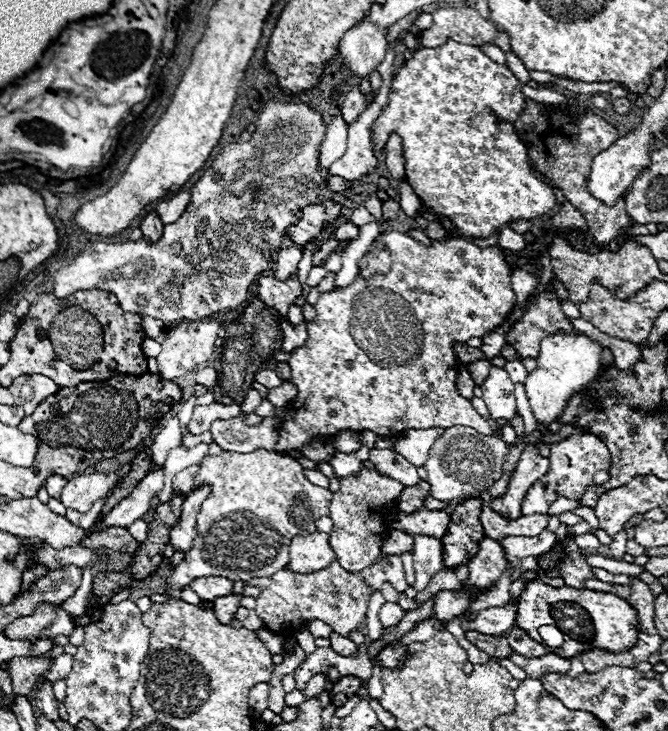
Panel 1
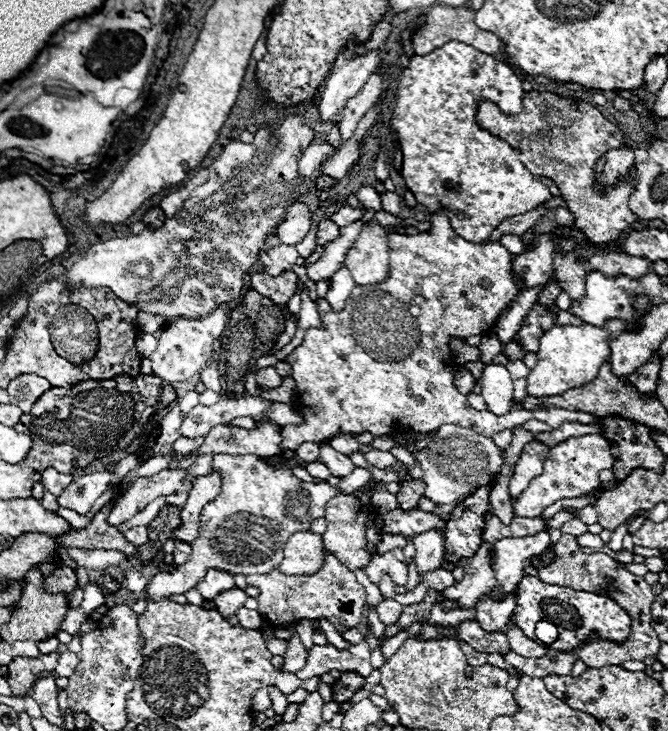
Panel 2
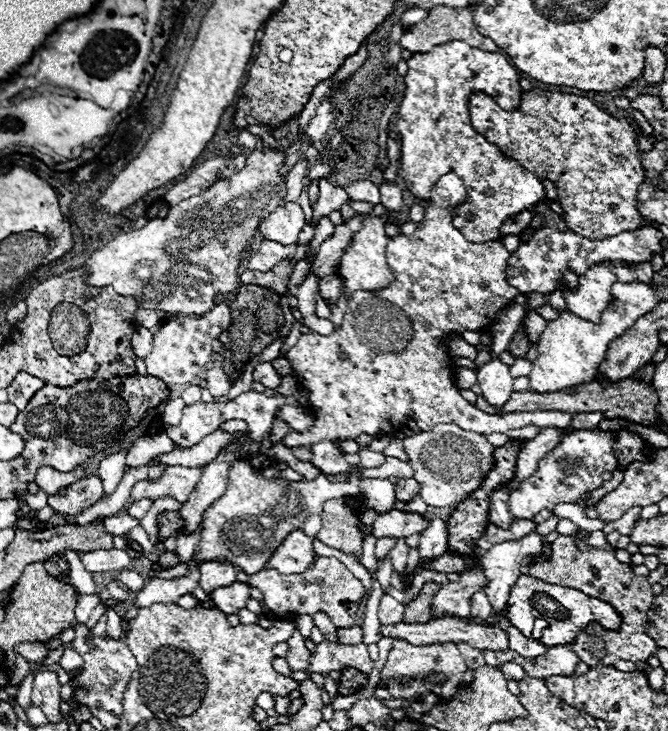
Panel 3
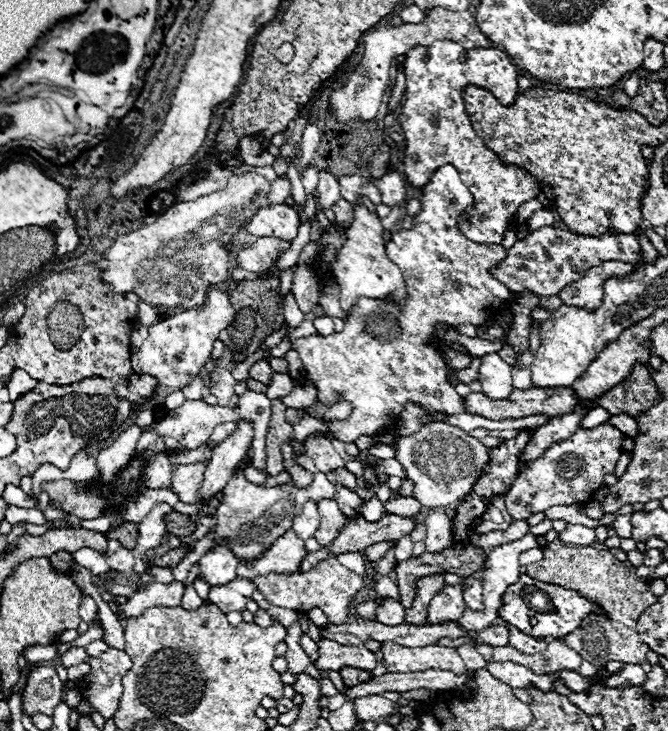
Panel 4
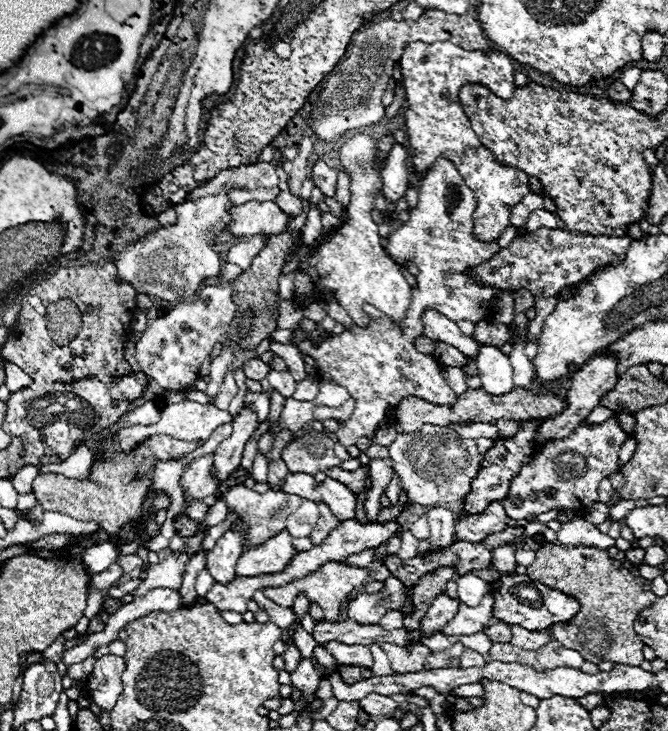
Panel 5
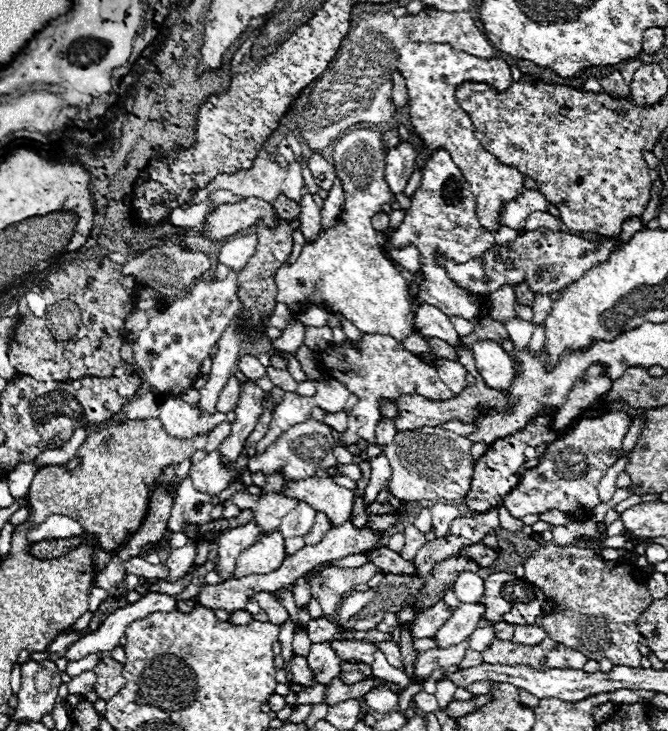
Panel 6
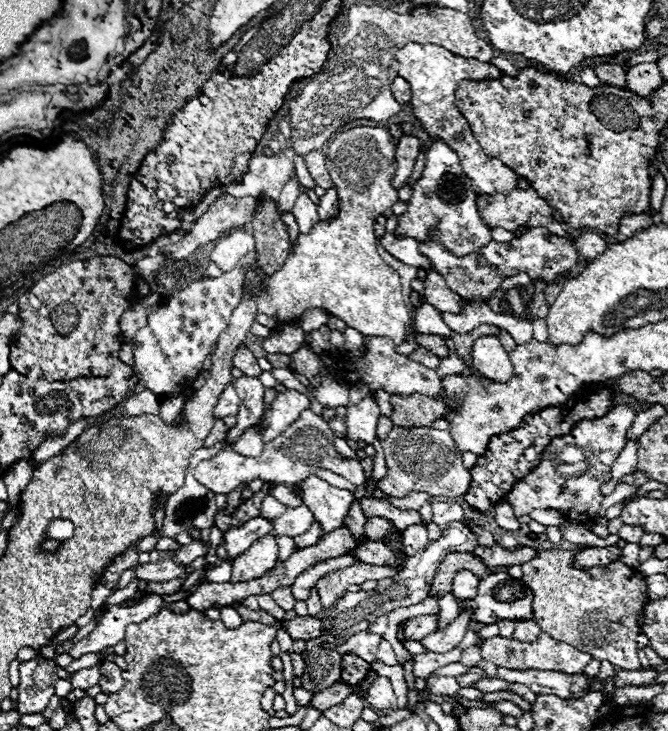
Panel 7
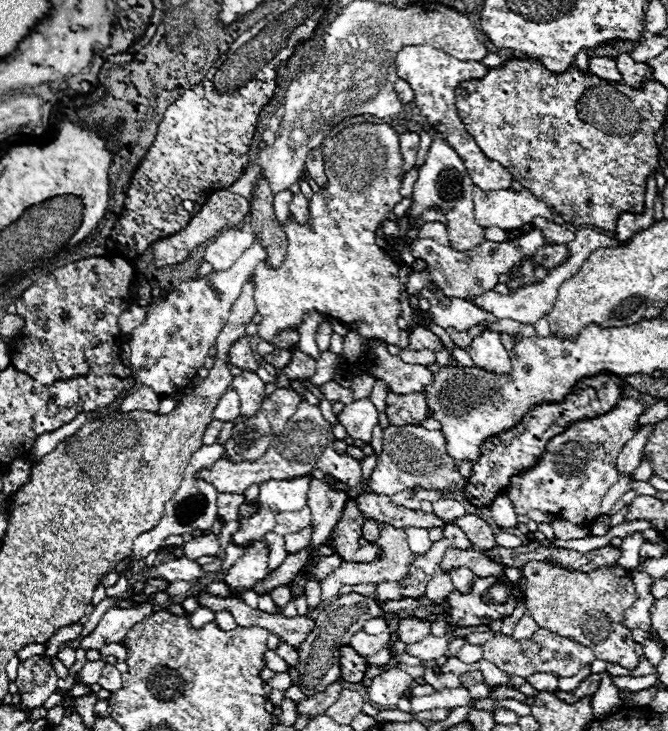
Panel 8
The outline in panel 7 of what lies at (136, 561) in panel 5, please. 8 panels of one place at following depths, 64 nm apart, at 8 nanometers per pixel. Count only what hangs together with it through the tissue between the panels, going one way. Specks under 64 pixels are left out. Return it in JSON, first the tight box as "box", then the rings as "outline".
{"box":[132,560,186,582],"outline":[[[162,560],[156,564],[152,564],[152,562],[134,564],[132,570],[136,572],[138,580],[146,580],[146,582],[168,582],[168,580],[174,580],[186,572],[180,566],[176,566],[172,560]]]}

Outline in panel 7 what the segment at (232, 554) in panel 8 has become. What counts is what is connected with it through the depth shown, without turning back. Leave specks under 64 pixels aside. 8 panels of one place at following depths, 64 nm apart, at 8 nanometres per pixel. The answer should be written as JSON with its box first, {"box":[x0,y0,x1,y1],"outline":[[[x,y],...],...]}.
{"box":[206,564,232,583],"outline":[[[220,564],[207,572],[206,580],[213,583],[224,583],[230,580],[230,570],[232,570],[230,564]]]}

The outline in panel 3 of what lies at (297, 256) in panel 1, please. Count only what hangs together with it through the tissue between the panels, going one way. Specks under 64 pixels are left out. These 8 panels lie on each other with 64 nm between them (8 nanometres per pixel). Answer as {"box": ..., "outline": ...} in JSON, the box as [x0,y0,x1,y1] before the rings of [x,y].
{"box":[244,240,296,272],"outline":[[[264,240],[260,244],[260,248],[256,248],[254,252],[250,252],[246,256],[244,266],[248,270],[260,270],[260,272],[270,272],[278,262],[290,258],[294,260],[296,256],[296,244],[284,246],[280,242],[272,242],[272,240]]]}

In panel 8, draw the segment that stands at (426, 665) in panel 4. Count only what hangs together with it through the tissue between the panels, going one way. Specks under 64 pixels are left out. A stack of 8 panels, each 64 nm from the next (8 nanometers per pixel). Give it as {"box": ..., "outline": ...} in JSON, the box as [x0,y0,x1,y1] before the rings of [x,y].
{"box":[368,646,392,666],"outline":[[[384,646],[378,654],[374,654],[372,658],[368,658],[368,664],[370,666],[386,666],[390,660],[392,660],[392,652],[390,652],[388,646]]]}

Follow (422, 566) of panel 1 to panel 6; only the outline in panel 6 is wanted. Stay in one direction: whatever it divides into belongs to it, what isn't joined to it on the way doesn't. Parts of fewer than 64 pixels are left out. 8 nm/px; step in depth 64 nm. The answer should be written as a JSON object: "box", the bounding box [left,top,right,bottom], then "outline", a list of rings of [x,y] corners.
{"box":[430,504,460,538],"outline":[[[434,504],[430,508],[432,512],[432,528],[434,528],[434,534],[436,538],[446,538],[450,534],[450,524],[454,518],[460,518],[460,512],[458,508],[450,506],[450,504]]]}

